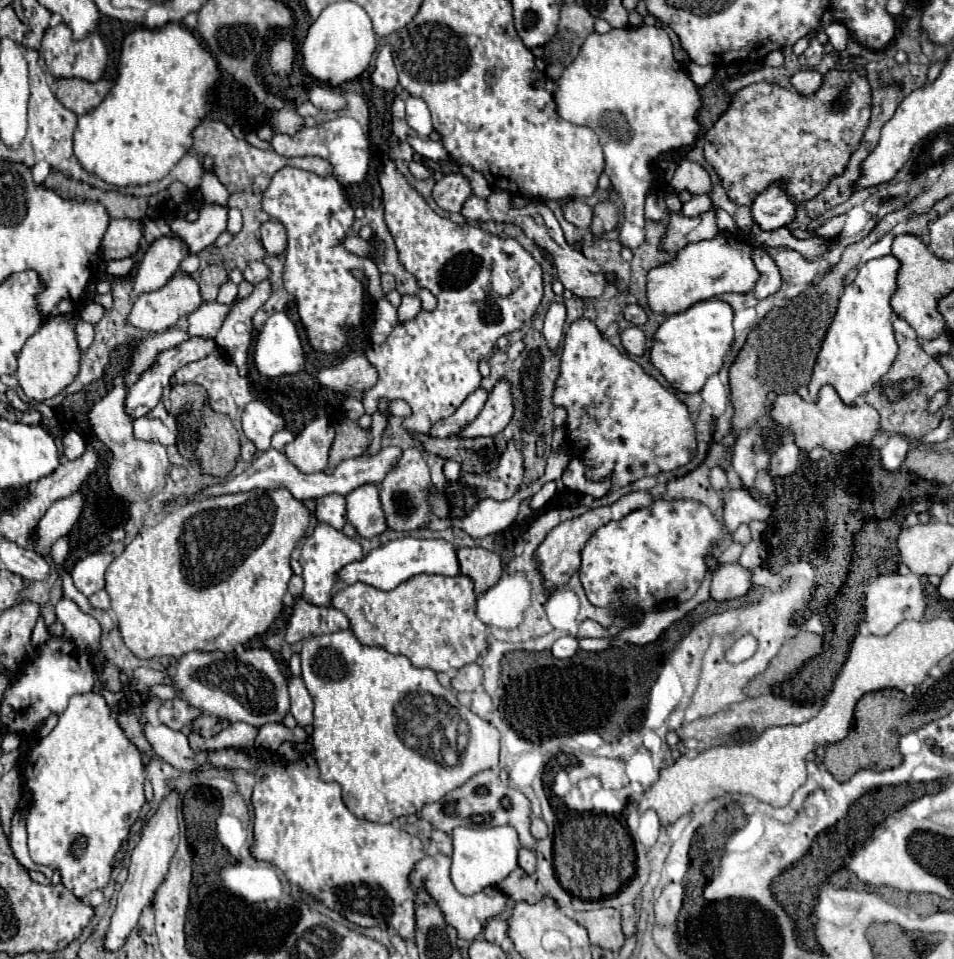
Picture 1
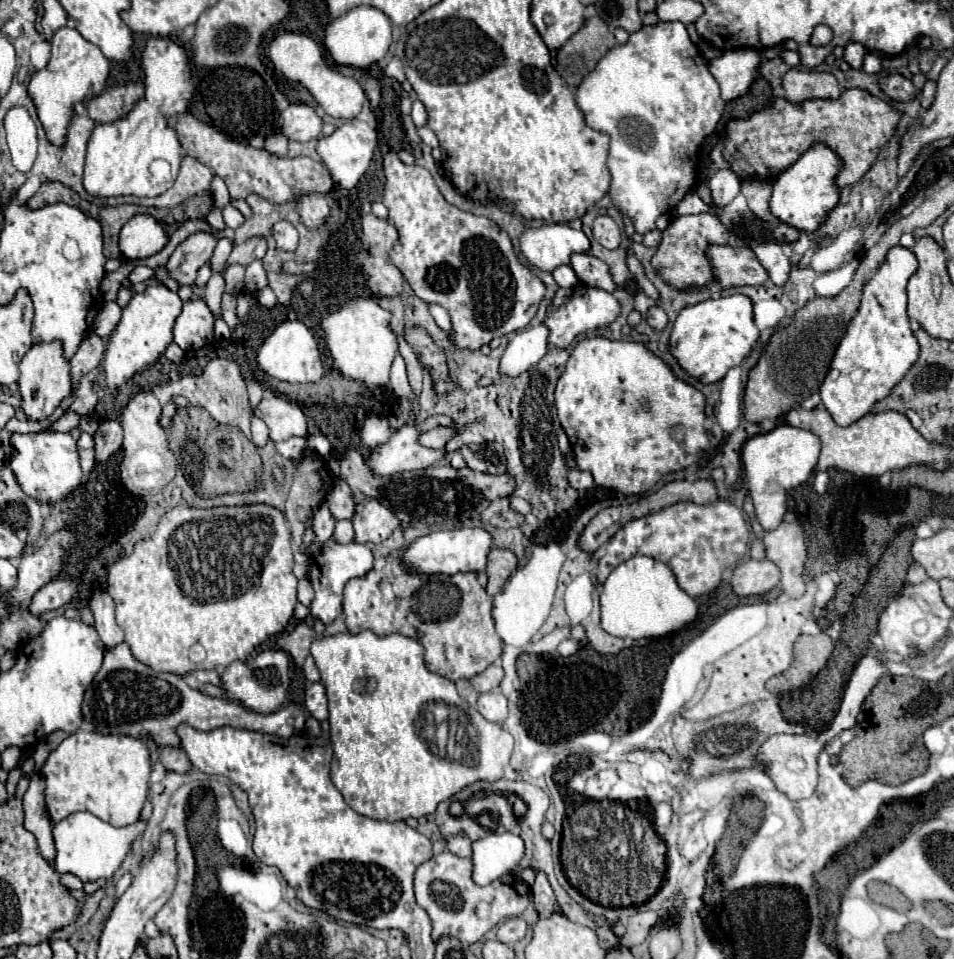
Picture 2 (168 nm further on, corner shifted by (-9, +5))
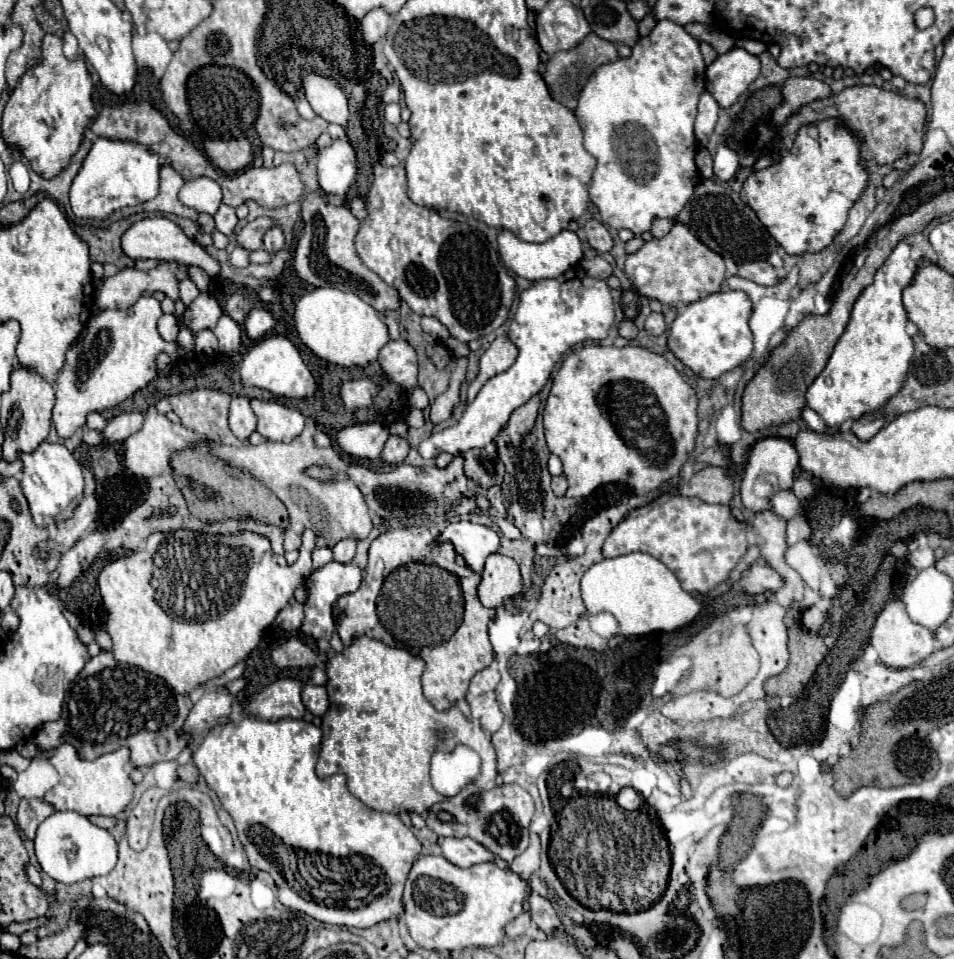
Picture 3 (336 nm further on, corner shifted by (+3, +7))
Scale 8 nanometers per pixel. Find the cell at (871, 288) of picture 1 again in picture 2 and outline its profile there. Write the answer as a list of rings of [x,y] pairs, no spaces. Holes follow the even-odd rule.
[[[894,246],[876,276],[864,286],[858,314],[850,322],[820,386],[822,404],[838,426],[848,426],[870,414],[872,406],[884,400],[918,360],[920,346],[906,314],[906,284],[916,270],[918,260],[914,252],[904,246]]]

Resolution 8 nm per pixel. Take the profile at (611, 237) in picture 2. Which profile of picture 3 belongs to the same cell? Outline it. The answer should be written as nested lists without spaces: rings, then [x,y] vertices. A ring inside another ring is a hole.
[[[588,220],[586,226],[584,226],[584,232],[586,232],[586,238],[588,238],[588,244],[598,252],[598,254],[604,254],[604,252],[610,252],[612,248],[612,236],[610,232],[598,222],[598,220]]]

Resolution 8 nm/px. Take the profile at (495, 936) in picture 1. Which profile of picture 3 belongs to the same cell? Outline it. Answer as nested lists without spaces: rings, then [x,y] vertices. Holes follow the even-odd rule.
[[[524,912],[522,916],[518,916],[518,918],[514,918],[512,922],[508,922],[506,928],[504,928],[504,932],[506,932],[508,938],[516,938],[516,936],[524,934],[524,930],[526,930],[528,924],[530,924],[530,914]]]

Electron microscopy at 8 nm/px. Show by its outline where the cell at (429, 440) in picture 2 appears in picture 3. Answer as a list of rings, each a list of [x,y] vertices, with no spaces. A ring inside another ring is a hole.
[[[390,436],[384,450],[382,450],[382,460],[390,466],[396,466],[396,464],[402,464],[402,460],[406,458],[410,450],[410,442],[408,438],[402,438],[402,436]]]

